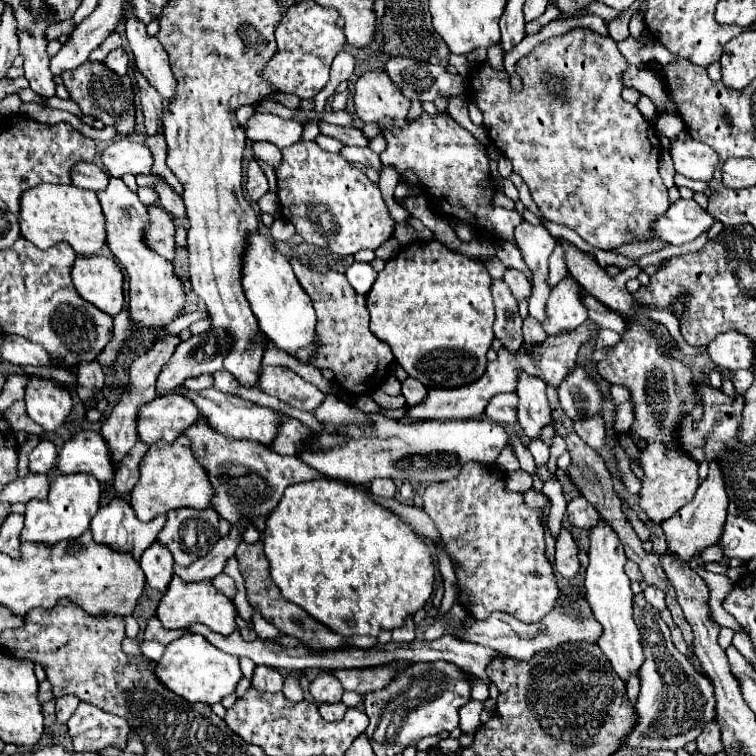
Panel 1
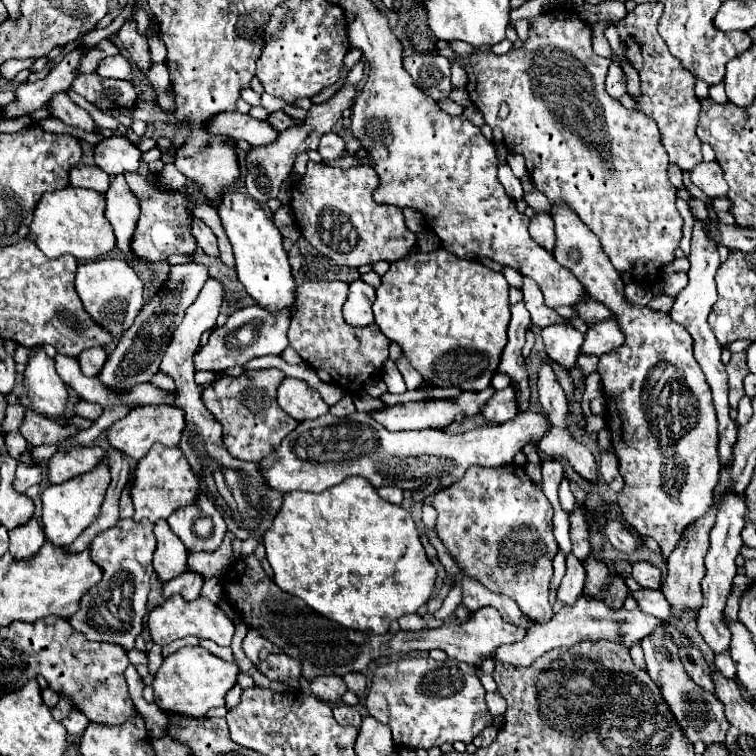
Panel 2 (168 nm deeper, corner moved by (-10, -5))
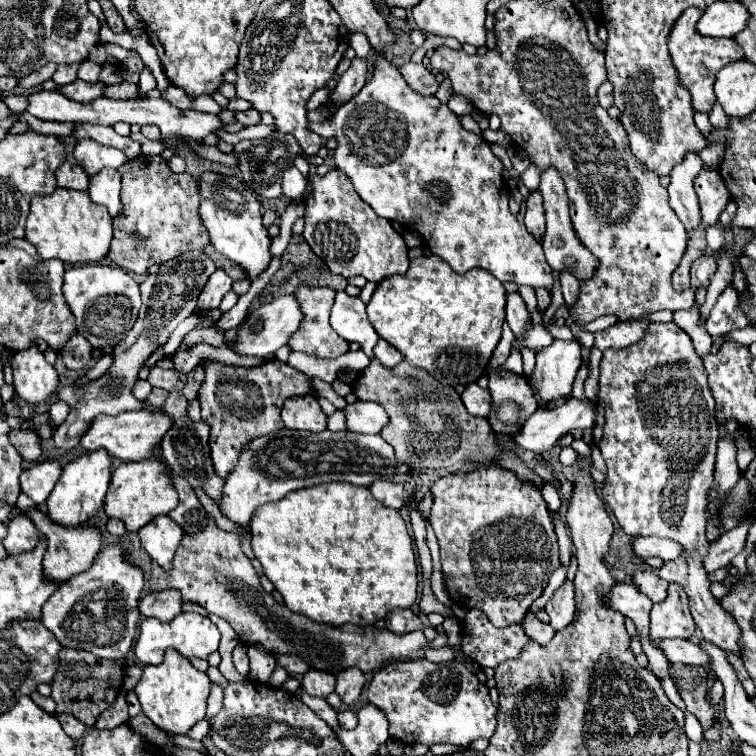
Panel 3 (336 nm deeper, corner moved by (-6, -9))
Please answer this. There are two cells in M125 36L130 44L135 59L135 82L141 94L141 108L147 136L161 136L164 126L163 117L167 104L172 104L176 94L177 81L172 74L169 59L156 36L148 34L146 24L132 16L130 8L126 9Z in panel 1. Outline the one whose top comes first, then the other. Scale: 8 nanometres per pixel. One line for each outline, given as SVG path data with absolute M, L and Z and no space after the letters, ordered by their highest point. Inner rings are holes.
M126 9L125 36L135 59L135 69L149 85L161 95L164 102L172 104L176 94L177 81L172 74L169 59L156 36L148 34L146 24L132 16Z
M135 69L135 82L141 94L141 108L143 110L144 122L147 136L161 136L164 126L163 117L167 103L161 98L154 87L151 87L141 73Z

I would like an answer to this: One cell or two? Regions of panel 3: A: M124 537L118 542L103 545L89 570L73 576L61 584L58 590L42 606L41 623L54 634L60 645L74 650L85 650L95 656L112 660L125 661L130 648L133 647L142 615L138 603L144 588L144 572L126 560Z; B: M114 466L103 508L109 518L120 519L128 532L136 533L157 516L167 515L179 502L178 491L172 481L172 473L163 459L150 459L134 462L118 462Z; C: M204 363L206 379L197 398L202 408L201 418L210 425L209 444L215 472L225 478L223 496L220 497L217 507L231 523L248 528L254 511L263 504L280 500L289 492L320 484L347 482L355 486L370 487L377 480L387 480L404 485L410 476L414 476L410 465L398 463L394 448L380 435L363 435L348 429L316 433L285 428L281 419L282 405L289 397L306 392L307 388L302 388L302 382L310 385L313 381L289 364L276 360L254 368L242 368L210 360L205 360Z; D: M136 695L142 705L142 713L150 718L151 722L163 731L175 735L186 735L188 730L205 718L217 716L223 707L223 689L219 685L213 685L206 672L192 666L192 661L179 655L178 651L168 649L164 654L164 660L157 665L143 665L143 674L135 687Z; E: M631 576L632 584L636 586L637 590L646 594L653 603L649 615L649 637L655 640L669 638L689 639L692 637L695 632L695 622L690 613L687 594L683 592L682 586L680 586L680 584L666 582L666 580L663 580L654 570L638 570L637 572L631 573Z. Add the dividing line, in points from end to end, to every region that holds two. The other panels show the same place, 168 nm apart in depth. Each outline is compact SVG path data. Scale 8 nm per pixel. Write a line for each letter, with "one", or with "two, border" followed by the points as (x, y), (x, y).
A: one
B: one
C: two, border (283, 427), (273, 433), (255, 437), (240, 452), (234, 467), (225, 479)
D: two, border (214, 685), (209, 691), (207, 701), (208, 717)
E: two, border (669, 583), (665, 597), (653, 603)

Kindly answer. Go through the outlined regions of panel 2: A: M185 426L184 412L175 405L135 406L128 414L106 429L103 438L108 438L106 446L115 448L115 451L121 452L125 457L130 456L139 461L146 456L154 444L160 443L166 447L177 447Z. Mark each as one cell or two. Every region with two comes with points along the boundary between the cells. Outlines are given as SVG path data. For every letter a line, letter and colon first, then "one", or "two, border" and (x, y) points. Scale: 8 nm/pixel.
A: one

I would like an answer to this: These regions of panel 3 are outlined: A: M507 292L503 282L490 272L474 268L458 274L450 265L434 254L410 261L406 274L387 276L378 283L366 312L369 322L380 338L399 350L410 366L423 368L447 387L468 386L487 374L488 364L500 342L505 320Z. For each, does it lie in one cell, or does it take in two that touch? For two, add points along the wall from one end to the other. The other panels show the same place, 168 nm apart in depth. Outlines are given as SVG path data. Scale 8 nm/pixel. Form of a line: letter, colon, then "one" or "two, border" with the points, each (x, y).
A: one

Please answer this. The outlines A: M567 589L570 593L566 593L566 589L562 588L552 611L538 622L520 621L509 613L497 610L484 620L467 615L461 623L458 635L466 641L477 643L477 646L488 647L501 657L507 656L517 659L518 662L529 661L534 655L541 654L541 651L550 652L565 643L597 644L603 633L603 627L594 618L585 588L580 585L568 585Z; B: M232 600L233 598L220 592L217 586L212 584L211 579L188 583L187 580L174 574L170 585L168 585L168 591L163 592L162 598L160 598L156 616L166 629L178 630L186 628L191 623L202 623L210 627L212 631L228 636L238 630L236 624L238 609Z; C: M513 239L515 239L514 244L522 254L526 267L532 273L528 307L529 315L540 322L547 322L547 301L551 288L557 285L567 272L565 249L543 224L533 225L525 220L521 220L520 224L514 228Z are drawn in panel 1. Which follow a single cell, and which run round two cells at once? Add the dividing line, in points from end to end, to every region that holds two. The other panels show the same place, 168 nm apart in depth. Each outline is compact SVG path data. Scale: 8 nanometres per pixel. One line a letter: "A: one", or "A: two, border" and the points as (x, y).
A: one
B: one
C: two, border (558, 243), (548, 257), (546, 282), (550, 288)

